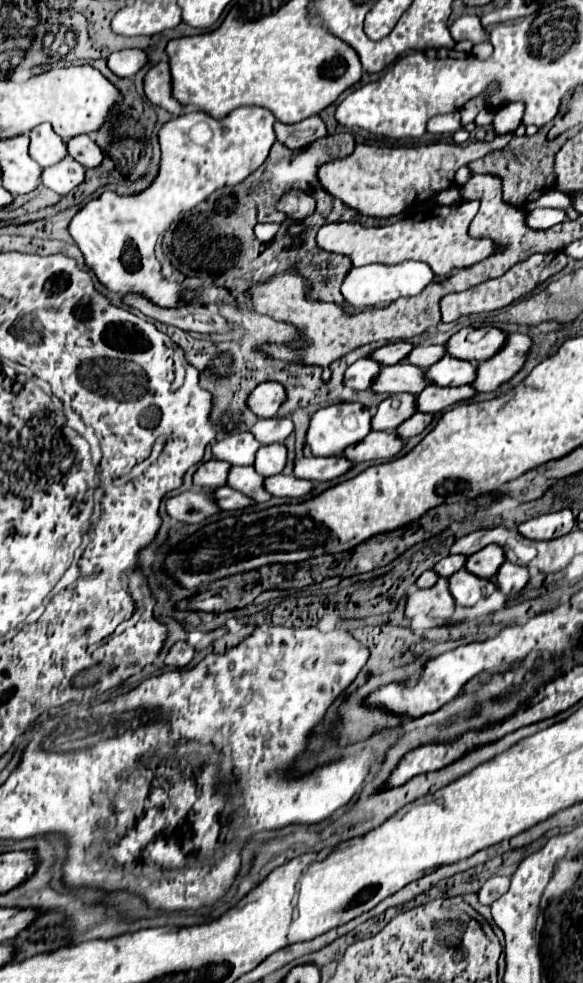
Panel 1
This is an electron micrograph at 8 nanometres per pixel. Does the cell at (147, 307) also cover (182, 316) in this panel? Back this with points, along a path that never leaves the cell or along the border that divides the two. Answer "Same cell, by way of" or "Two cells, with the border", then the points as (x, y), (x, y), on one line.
Same cell, by way of (164, 315)

